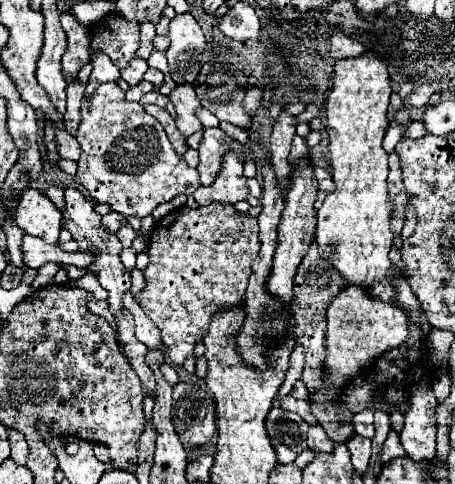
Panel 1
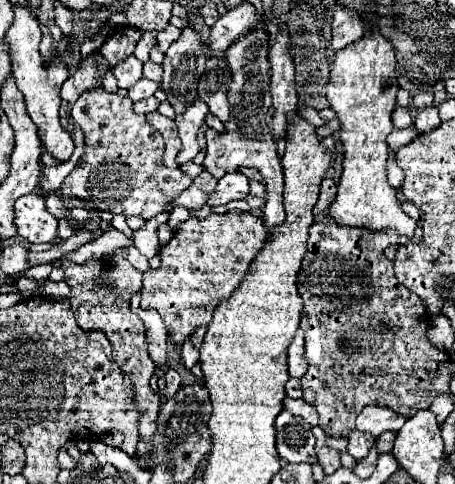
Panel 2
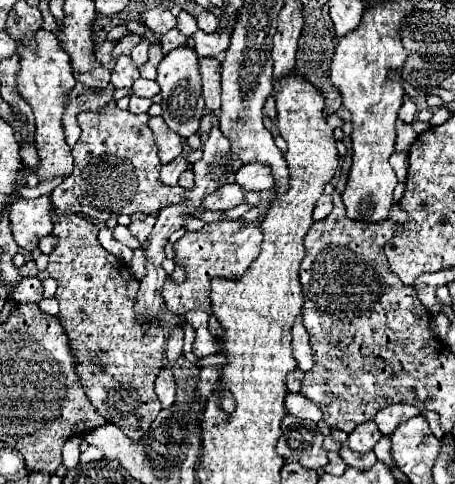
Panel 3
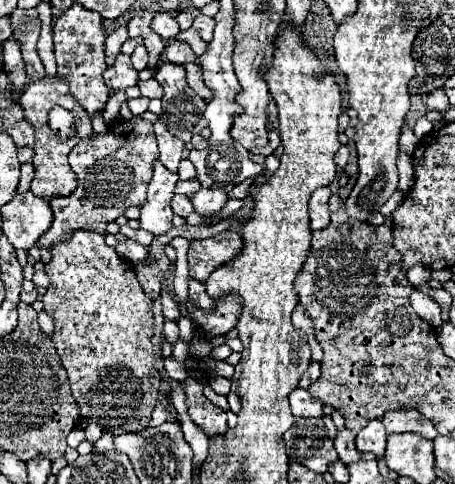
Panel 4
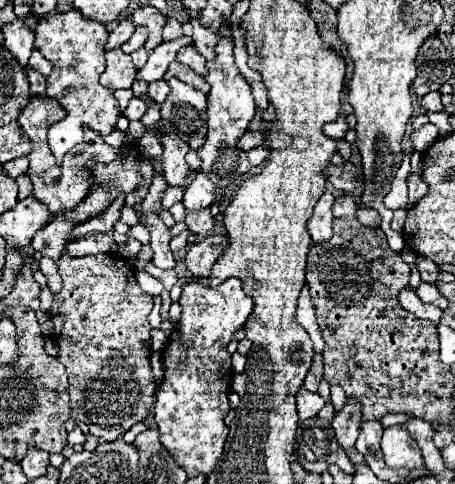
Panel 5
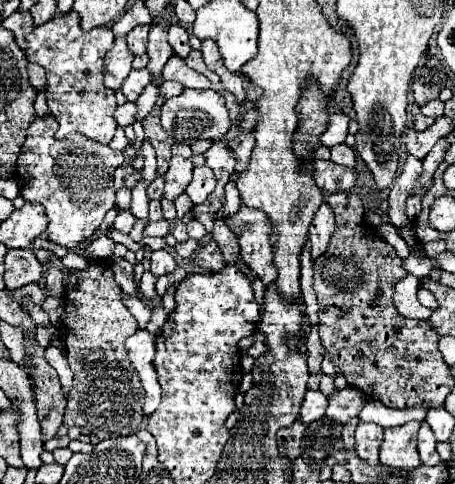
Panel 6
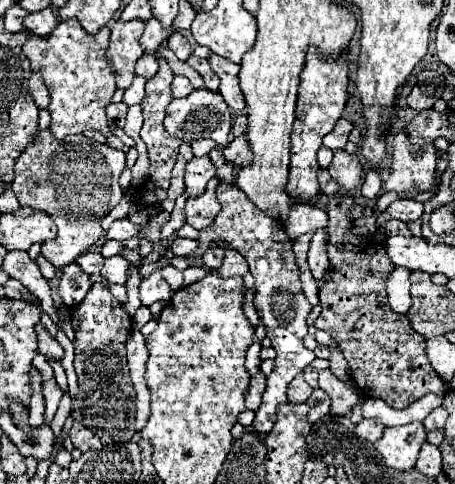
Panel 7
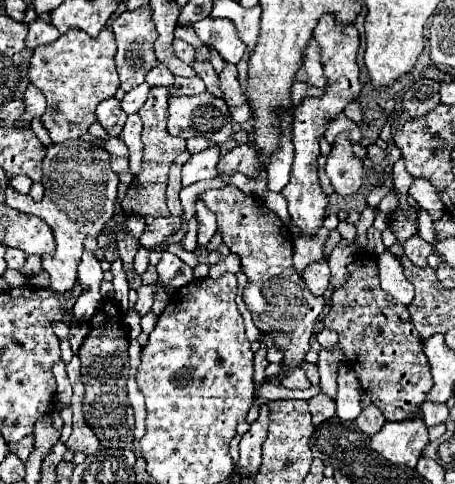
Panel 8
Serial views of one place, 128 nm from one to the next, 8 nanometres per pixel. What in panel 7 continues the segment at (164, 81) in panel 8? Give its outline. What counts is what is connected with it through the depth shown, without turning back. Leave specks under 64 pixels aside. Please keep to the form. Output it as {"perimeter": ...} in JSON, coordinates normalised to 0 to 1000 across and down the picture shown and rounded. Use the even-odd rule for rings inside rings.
{"perimeter":[[[321,112],[299,128],[299,153],[312,161],[334,161],[347,149],[347,124],[338,112]]]}

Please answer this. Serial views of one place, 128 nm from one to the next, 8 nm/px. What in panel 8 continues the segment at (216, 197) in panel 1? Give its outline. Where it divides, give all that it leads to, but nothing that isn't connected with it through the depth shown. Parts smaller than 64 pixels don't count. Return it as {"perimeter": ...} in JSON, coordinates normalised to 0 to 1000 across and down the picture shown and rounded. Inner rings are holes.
{"perimeter":[[[462,298],[453,310],[426,318],[404,343],[400,343],[400,380],[418,384],[453,368],[475,368],[479,351],[475,339],[484,331],[484,306],[475,298]]]}

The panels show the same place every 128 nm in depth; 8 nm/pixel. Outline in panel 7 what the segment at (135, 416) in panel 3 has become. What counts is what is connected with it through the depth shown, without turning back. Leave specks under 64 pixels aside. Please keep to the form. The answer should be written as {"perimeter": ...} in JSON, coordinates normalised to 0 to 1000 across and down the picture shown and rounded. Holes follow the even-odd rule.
{"perimeter":[[[207,587],[189,616],[158,636],[154,661],[167,686],[163,756],[176,798],[158,831],[158,864],[198,884],[229,917],[277,917],[299,897],[299,810],[277,752],[277,702],[286,694],[281,678],[290,678],[290,657],[233,591]]]}

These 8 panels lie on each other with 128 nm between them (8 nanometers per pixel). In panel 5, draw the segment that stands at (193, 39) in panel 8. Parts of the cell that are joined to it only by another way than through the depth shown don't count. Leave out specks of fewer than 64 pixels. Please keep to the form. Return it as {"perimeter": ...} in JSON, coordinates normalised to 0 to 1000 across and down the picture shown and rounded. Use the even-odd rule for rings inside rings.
{"perimeter":[[[303,58],[303,62],[290,70],[290,79],[286,79],[277,91],[268,91],[268,103],[273,103],[277,112],[290,112],[295,103],[312,99],[316,87],[321,87],[321,66],[316,66],[312,58]]]}

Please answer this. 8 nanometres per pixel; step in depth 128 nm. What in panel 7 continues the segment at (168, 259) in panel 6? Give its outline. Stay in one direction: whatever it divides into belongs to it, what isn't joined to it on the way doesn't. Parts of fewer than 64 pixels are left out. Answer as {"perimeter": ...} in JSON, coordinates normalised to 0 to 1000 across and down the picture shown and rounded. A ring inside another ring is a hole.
{"perimeter":[[[343,558],[321,579],[308,583],[308,624],[312,624],[312,632],[330,632],[338,624],[369,624],[374,612],[378,612],[378,595],[356,574],[352,558]]]}

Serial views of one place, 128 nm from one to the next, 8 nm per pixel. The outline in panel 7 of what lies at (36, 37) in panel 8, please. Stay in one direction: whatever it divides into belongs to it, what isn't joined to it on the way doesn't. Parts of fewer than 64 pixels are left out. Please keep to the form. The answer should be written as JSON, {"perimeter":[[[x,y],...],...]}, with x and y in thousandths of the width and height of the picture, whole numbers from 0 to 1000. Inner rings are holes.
{"perimeter":[[[101,17],[92,25],[70,25],[57,33],[53,54],[62,66],[70,66],[75,74],[110,74],[114,62],[127,54],[127,37],[119,29],[114,17]]]}

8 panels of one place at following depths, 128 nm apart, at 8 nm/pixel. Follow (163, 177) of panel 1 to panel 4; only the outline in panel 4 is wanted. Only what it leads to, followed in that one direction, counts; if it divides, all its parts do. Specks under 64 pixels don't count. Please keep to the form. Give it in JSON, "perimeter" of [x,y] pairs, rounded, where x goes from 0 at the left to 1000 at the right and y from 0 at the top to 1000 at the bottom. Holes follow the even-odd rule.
{"perimeter":[[[295,240],[281,252],[264,248],[237,264],[237,277],[207,277],[202,289],[180,289],[154,314],[154,343],[171,364],[171,388],[154,405],[123,405],[110,413],[119,459],[110,475],[88,488],[79,508],[110,517],[123,496],[141,496],[141,488],[154,488],[167,471],[251,459],[281,426],[312,426],[343,331],[347,306],[334,256],[308,240]],[[387,401],[387,405],[378,409],[378,434],[382,434],[382,442],[391,442],[391,446],[400,446],[400,450],[409,450],[413,442],[426,438],[422,417],[418,417],[413,405],[404,405],[404,401]]]}

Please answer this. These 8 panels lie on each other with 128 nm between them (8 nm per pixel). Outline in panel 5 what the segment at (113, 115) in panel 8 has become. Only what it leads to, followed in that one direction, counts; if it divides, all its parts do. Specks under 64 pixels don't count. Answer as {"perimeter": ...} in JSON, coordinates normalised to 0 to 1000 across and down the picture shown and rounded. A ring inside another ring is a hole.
{"perimeter":[[[290,202],[286,215],[281,215],[281,223],[268,231],[268,240],[277,240],[281,248],[308,248],[308,244],[316,240],[316,231],[321,231],[321,215],[316,215],[316,207],[308,207],[308,202]]]}

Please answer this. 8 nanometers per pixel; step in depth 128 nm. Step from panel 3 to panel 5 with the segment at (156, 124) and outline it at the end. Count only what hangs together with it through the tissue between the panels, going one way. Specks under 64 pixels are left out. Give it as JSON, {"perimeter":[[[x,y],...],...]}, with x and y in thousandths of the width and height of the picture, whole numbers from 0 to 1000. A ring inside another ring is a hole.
{"perimeter":[[[360,277],[356,285],[356,306],[360,306],[360,318],[356,318],[356,335],[360,335],[360,372],[374,380],[374,384],[404,384],[404,372],[409,364],[418,360],[413,351],[413,339],[404,331],[409,314],[418,310],[409,293],[391,289],[391,285],[374,285]]]}

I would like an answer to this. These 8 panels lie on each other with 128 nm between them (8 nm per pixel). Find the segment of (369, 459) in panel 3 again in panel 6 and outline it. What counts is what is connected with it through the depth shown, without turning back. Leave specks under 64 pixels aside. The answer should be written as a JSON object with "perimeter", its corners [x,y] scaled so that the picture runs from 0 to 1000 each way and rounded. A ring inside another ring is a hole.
{"perimeter":[[[760,798],[752,806],[734,806],[725,818],[725,835],[716,843],[716,860],[734,864],[752,876],[760,876],[769,864],[787,860],[791,847],[800,843],[804,822],[787,802]]]}

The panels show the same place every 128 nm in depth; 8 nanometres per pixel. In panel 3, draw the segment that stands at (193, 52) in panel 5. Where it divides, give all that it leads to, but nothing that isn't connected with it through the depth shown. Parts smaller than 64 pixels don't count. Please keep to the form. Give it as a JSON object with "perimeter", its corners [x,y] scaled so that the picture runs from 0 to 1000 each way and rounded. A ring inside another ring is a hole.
{"perimeter":[[[391,62],[365,66],[365,70],[352,79],[352,87],[356,87],[356,107],[360,107],[360,112],[378,107],[382,99],[396,99],[396,95],[413,95],[413,91],[418,91],[413,79],[400,74]]]}

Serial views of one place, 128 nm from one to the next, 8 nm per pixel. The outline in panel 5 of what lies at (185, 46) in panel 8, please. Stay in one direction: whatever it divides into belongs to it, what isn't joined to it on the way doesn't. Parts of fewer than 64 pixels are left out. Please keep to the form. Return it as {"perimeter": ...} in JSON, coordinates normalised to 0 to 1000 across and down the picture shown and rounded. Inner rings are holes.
{"perimeter":[[[369,37],[365,54],[360,54],[360,66],[356,66],[356,79],[360,83],[391,83],[400,74],[400,50],[382,37]]]}

